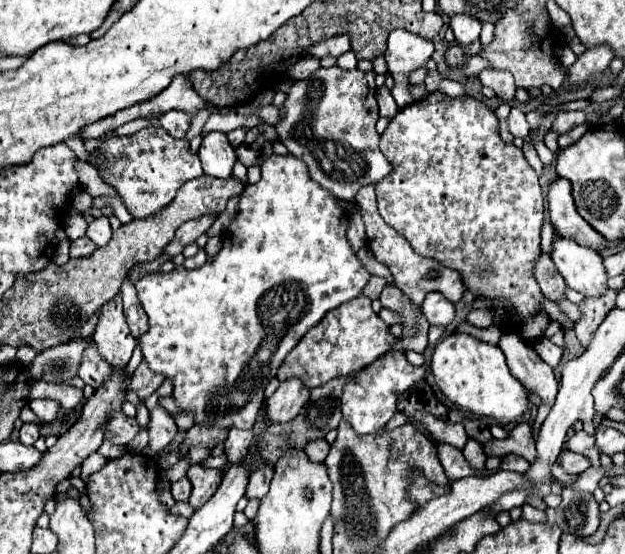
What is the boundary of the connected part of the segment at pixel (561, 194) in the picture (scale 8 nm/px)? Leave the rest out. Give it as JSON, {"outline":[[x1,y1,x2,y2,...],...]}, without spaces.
{"outline":[[555,178,551,182,549,194,547,194,547,202,549,202,549,216,551,222,555,226,557,236,575,240,581,246,593,248,597,252,605,252,609,240,605,236,601,236,595,228,591,228,575,210,573,204,573,196,571,196,571,184,565,178]]}

